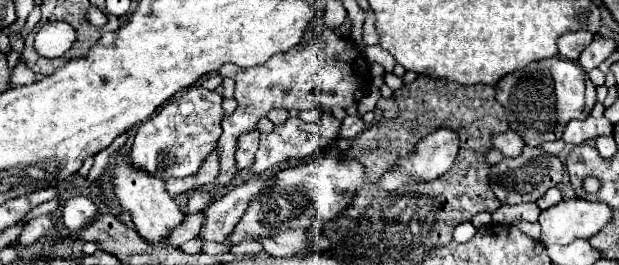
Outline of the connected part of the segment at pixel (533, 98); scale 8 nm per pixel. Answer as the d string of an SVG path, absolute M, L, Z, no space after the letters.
M552 56L530 62L526 68L504 76L496 84L496 100L506 110L510 130L520 134L528 146L542 146L548 140L562 138L562 132L570 120L590 116L596 102L596 88L576 62Z

